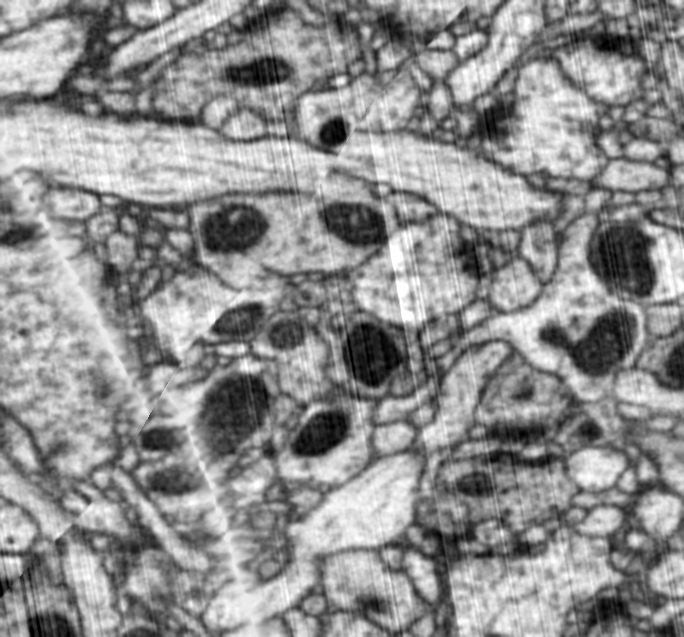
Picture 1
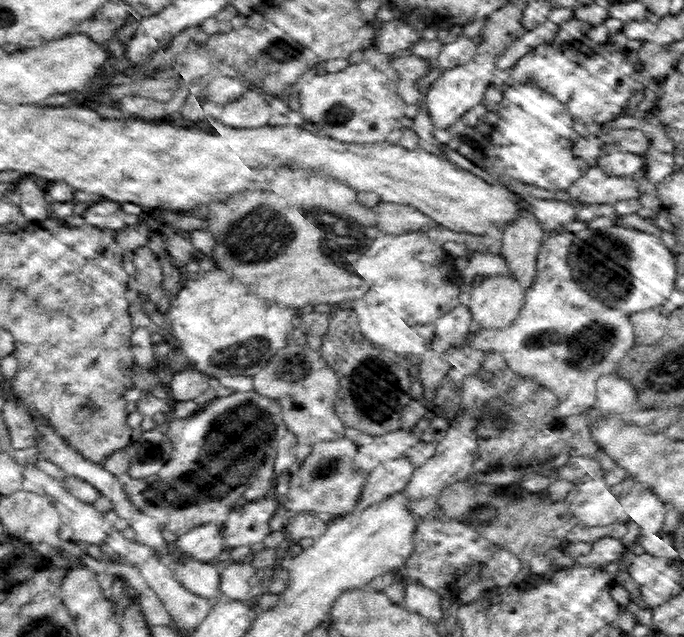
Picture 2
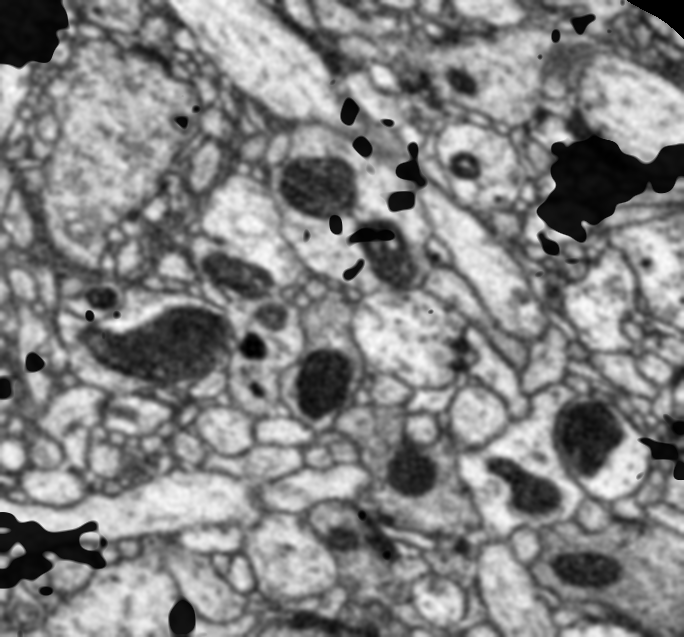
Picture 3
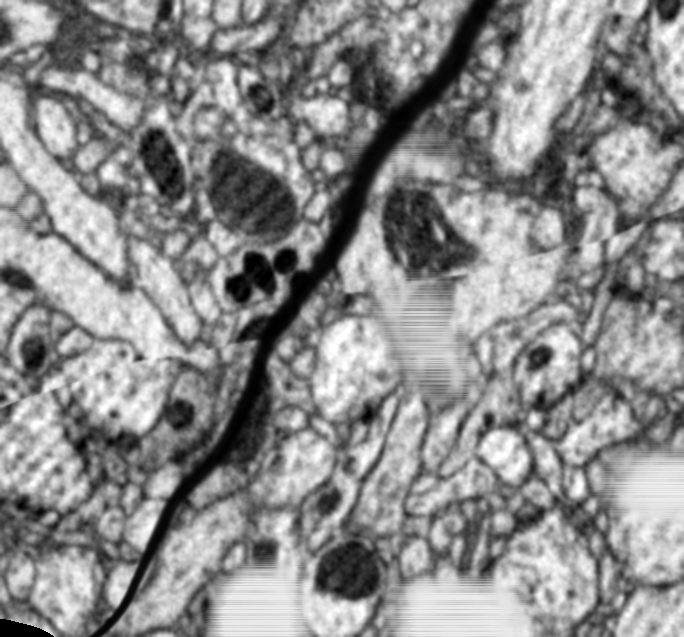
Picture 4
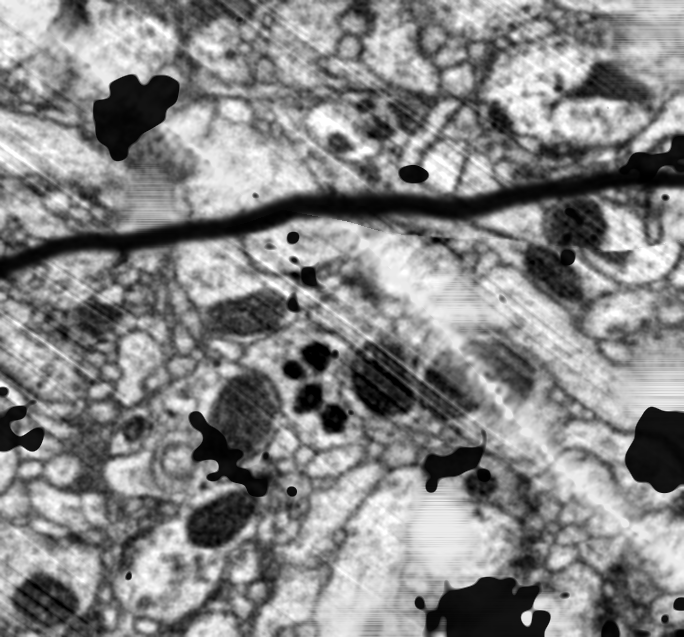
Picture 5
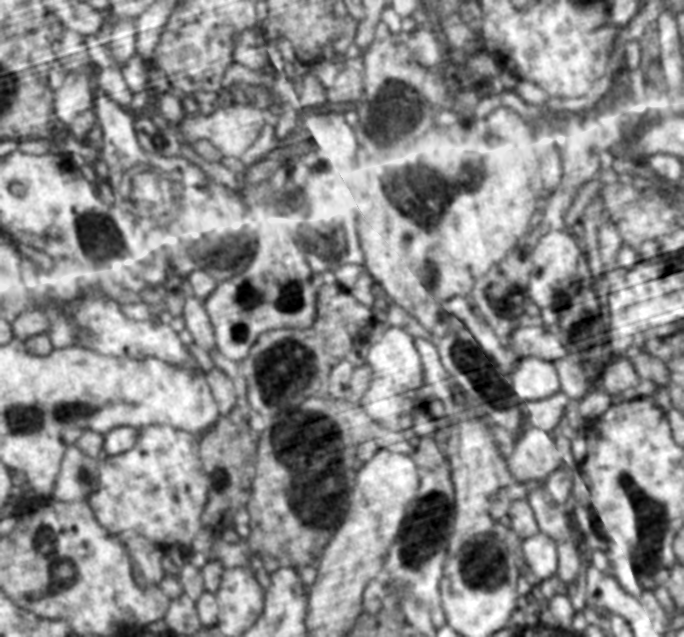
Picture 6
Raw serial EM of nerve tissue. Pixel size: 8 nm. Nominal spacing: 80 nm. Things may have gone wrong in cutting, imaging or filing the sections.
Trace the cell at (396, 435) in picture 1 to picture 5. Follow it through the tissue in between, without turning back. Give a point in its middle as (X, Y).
(327, 512)

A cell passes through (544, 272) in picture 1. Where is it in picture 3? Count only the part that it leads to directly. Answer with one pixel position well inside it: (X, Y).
(547, 365)

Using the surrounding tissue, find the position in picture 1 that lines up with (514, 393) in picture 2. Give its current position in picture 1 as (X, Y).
(531, 383)

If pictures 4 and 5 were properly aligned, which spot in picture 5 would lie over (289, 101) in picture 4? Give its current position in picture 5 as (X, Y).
(137, 396)

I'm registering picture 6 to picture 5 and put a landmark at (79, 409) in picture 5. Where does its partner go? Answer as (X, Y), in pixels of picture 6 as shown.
(166, 88)

